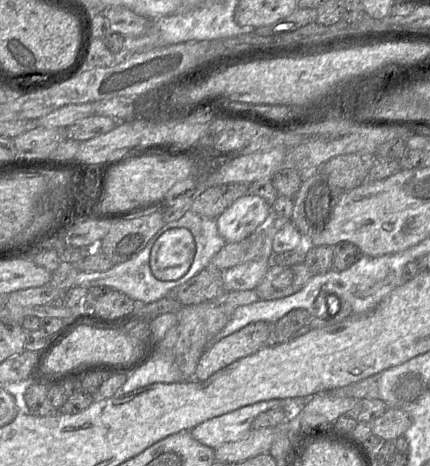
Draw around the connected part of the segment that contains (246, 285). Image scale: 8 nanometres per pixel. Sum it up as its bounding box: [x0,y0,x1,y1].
[222,260,269,292]

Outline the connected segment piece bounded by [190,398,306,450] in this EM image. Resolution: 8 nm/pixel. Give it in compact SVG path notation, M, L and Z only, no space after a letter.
M274 399L244 406L235 411L206 420L190 430L194 439L213 450L228 442L236 442L247 437L256 417L270 409L282 408L287 412L287 420L295 417L303 407L302 399Z

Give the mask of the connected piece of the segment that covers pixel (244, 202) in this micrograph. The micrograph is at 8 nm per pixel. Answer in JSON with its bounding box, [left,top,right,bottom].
[217,194,271,243]

